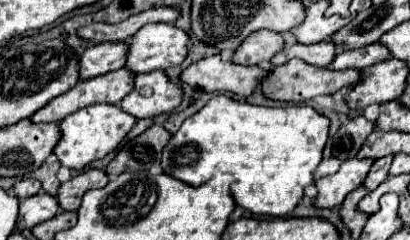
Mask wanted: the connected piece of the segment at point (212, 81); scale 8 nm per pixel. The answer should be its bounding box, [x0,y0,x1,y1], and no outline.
[180,54,268,96]

